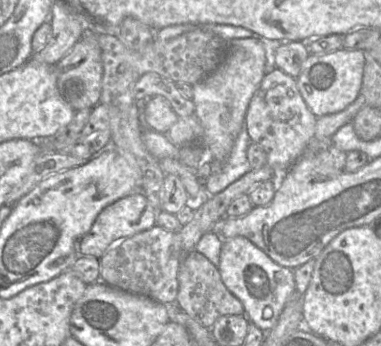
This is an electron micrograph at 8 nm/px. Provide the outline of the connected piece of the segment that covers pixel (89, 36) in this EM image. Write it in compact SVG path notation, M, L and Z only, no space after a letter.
M92 30L83 32L81 39L55 64L55 70L58 92L75 111L96 106L100 101L103 78L103 63L97 34Z

